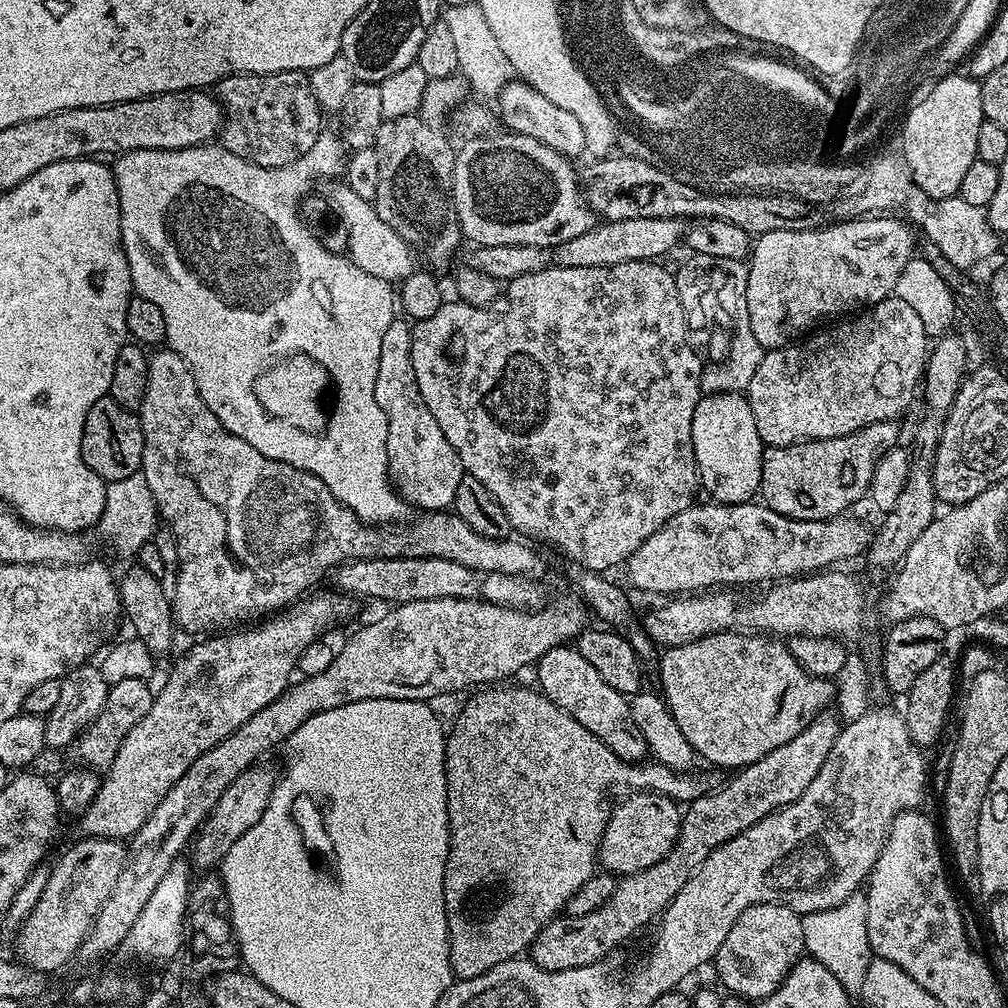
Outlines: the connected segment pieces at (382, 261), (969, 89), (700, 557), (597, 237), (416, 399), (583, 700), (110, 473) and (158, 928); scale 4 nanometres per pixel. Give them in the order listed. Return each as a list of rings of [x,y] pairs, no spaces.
[[[336,182],[332,189],[326,192],[326,197],[333,213],[337,216],[339,223],[344,225],[348,235],[348,251],[353,264],[358,265],[366,274],[372,274],[374,278],[380,278],[389,282],[405,280],[417,267],[418,260],[410,245],[407,244],[382,218],[376,213],[373,201],[358,198],[354,190],[350,190],[347,183]]]
[[[967,74],[944,76],[912,109],[904,120],[904,150],[902,157],[909,168],[909,177],[917,189],[925,192],[927,199],[946,199],[957,195],[962,186],[962,178],[970,162],[974,162],[978,150],[978,126],[985,120],[982,110],[981,81],[973,80]]]
[[[701,502],[693,503],[692,507],[682,510],[682,514],[674,514],[674,518],[670,518],[666,521],[666,523],[654,534],[650,534],[650,538],[646,538],[646,542],[642,542],[642,546],[638,546],[638,550],[634,550],[634,554],[626,561],[628,580],[634,587],[641,588],[644,592],[696,594],[701,590],[715,589],[717,586],[760,584],[763,580],[772,580],[768,582],[780,582],[785,578],[799,578],[805,574],[831,569],[833,566],[839,565],[836,564],[839,560],[852,560],[855,556],[863,557],[865,553],[867,553],[868,546],[872,543],[874,535],[871,527],[868,529],[860,520],[848,520],[849,517],[847,515],[838,516],[834,520],[795,520],[794,518],[786,518],[782,514],[770,510],[768,505],[763,502],[749,502],[747,504],[718,504],[715,502],[707,502],[708,504],[700,503]]]
[[[622,218],[597,223],[586,234],[562,242],[554,250],[554,260],[561,268],[606,267],[639,260],[659,261],[686,236],[684,220],[670,218]]]
[[[394,318],[390,326],[386,326],[374,398],[378,406],[382,406],[382,414],[386,414],[386,458],[388,479],[393,488],[411,507],[413,504],[416,508],[425,508],[425,513],[440,514],[455,505],[458,486],[466,473],[454,446],[446,442],[446,434],[442,434],[438,422],[434,422],[434,414],[430,414],[426,402],[422,402],[410,358],[411,341],[412,328],[407,319]]]
[[[561,646],[546,650],[542,658],[534,665],[535,683],[546,699],[554,702],[567,716],[574,718],[594,738],[601,740],[609,750],[618,754],[618,758],[629,762],[640,762],[649,755],[646,738],[642,738],[642,730],[634,726],[632,706],[629,697],[623,696],[614,686],[606,686],[606,681],[582,658],[582,654],[572,646]]]
[[[111,396],[98,398],[86,414],[86,426],[82,430],[82,458],[94,474],[109,482],[127,478],[144,466],[144,435],[139,415],[131,408],[123,408]]]
[[[177,862],[170,866],[166,878],[154,886],[154,894],[150,894],[150,902],[142,906],[142,914],[138,914],[138,922],[130,926],[122,945],[122,952],[133,956],[136,960],[160,960],[167,962],[182,948],[180,935],[186,932],[186,913],[188,911],[188,893],[190,879],[188,880],[189,865]]]

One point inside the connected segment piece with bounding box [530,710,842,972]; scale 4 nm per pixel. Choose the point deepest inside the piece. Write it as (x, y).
(755, 791)

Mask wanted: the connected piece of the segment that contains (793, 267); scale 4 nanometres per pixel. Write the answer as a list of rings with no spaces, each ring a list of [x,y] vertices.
[[[884,214],[875,218],[844,218],[829,228],[787,228],[762,232],[755,237],[747,261],[746,310],[750,314],[750,330],[754,330],[754,338],[758,338],[761,348],[784,348],[801,334],[815,329],[819,320],[831,321],[855,313],[895,293],[898,274],[914,259],[918,239],[910,225],[887,219],[890,218]]]

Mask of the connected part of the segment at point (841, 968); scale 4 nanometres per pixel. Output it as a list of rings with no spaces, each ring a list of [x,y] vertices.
[[[858,891],[850,894],[846,902],[830,910],[805,912],[802,916],[805,953],[811,959],[822,962],[822,966],[826,966],[826,970],[830,970],[830,974],[834,974],[834,978],[842,982],[842,986],[853,998],[859,997],[866,970],[870,970],[870,962],[874,959],[870,934],[866,934],[867,905],[867,895],[863,891]]]

